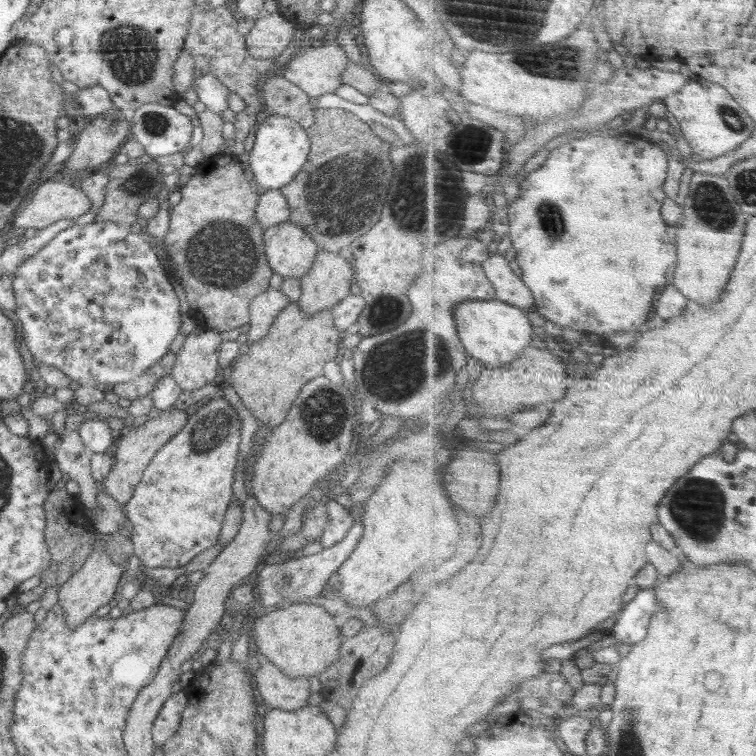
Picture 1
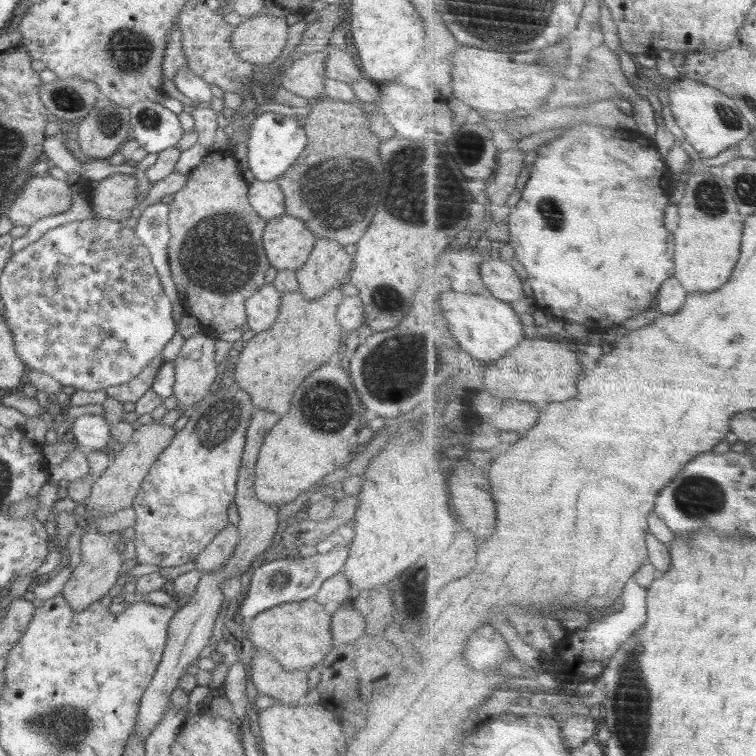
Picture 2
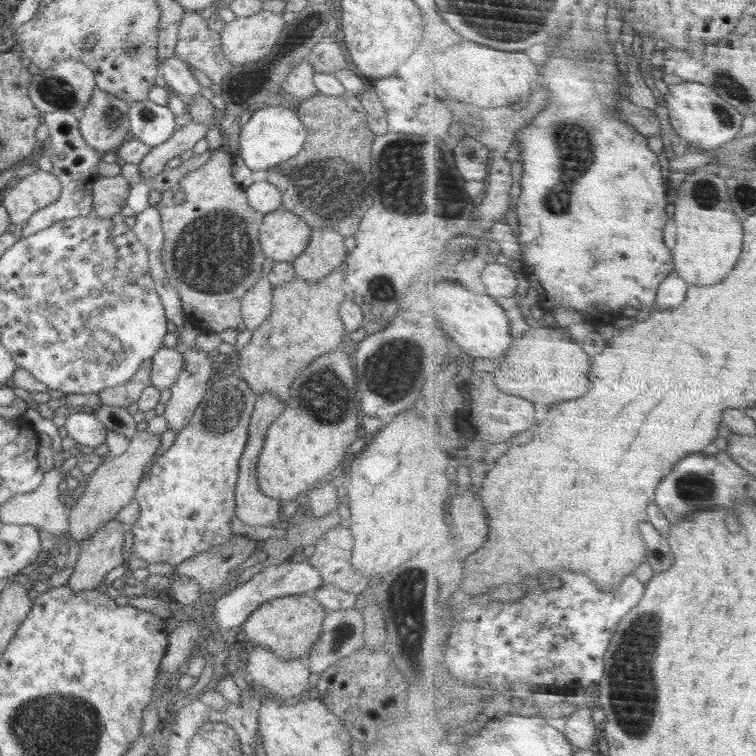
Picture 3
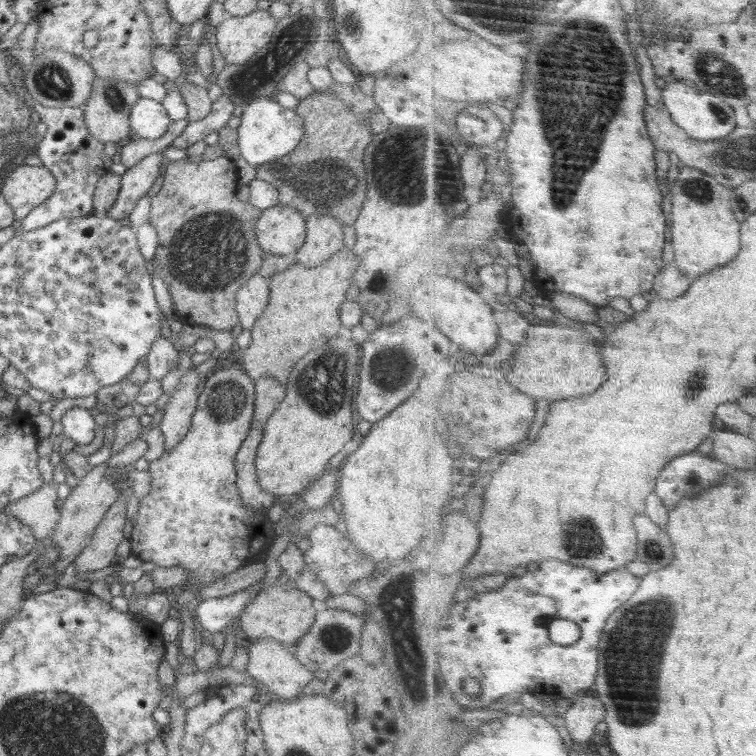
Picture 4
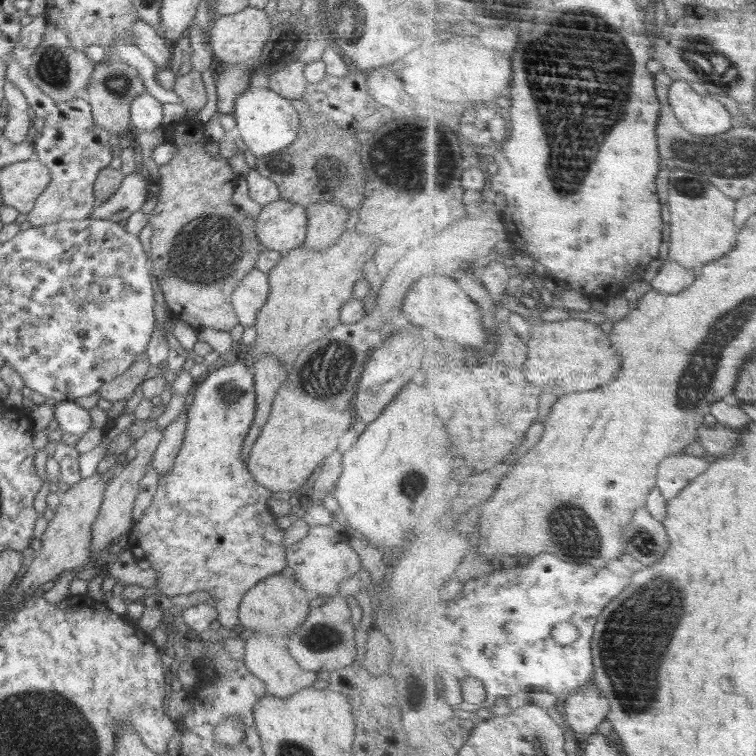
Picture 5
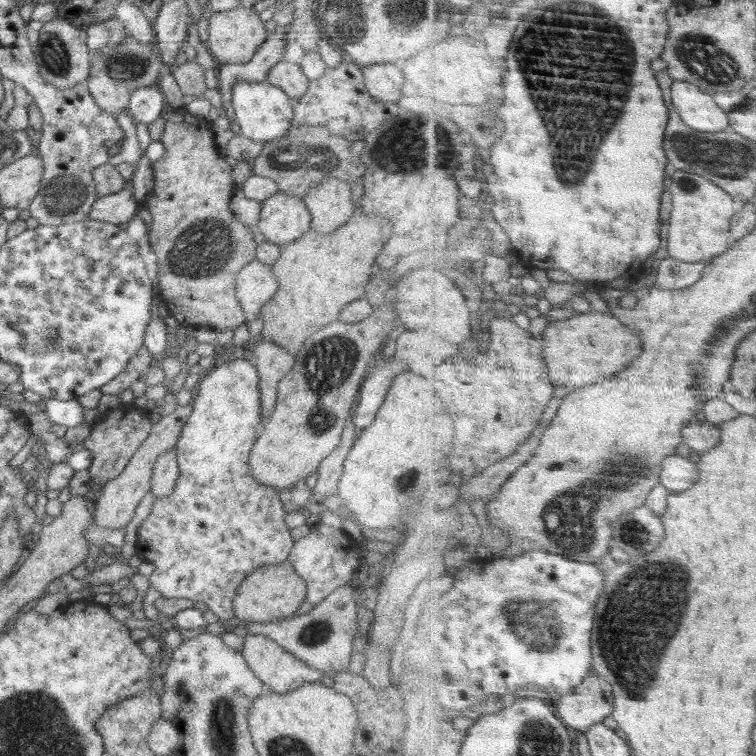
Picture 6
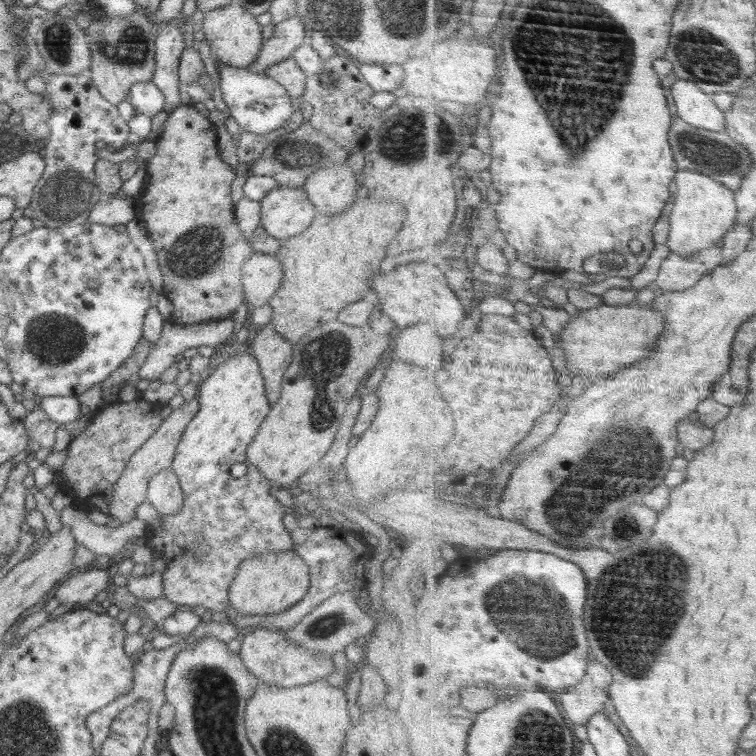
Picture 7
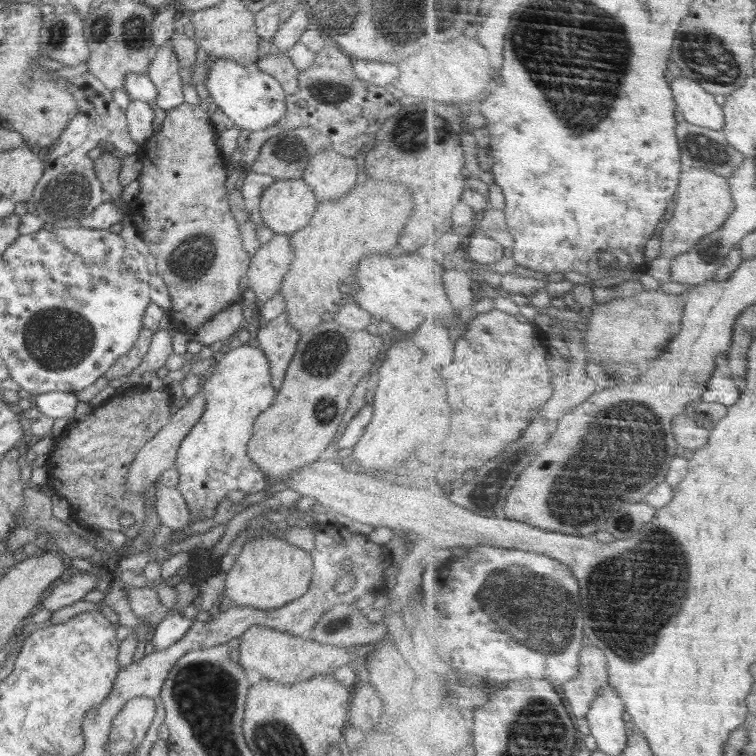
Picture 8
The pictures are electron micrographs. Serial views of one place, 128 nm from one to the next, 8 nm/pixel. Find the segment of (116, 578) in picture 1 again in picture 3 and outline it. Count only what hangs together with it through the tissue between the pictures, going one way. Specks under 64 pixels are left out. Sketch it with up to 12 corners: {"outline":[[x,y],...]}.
{"outline":[[124,523],[99,528],[81,551],[67,585],[92,590],[125,565]]}

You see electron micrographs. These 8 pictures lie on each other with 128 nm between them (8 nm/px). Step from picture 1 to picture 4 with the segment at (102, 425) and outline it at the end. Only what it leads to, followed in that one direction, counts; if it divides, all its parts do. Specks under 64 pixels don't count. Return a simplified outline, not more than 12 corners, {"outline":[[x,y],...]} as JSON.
{"outline":[[73,407],[61,418],[64,437],[92,442],[98,427],[89,409]]}

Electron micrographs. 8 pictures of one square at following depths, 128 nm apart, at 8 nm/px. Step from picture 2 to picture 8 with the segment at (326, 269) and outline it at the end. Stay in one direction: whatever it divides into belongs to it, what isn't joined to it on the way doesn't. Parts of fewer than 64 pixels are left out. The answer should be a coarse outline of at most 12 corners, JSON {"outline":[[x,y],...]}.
{"outline":[[328,146],[302,179],[317,202],[348,194],[356,161]]}

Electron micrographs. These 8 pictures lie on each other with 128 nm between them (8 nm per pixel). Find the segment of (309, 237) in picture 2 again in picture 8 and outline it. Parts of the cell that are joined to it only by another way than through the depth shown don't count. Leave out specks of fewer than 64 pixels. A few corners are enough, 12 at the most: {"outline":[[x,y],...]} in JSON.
{"outline":[[303,179],[275,180],[256,207],[289,236],[310,222],[317,198]]}

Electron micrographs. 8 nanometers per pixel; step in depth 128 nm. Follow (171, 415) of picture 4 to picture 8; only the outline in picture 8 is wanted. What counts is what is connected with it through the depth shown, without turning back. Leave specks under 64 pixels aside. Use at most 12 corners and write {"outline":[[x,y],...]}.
{"outline":[[152,485],[161,524],[177,532],[192,516],[176,486]]}

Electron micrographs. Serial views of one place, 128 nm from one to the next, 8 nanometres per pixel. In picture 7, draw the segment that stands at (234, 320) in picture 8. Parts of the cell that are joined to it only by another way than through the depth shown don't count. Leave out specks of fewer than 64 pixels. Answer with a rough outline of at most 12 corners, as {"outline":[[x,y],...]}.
{"outline":[[166,319],[136,379],[154,381],[187,348],[227,347],[234,321]]}

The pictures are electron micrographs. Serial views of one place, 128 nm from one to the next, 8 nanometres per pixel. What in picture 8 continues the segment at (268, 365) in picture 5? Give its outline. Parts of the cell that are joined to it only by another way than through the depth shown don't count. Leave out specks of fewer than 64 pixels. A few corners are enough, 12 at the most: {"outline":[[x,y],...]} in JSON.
{"outline":[[288,314],[258,330],[259,348],[272,374],[272,386],[282,386],[299,334]]}

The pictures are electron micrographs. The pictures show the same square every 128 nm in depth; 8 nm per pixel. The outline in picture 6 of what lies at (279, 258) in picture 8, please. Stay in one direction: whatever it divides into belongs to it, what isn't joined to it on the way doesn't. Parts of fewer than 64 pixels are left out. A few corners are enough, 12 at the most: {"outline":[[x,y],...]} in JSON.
{"outline":[[255,259],[240,269],[236,294],[246,323],[277,291],[276,276]]}

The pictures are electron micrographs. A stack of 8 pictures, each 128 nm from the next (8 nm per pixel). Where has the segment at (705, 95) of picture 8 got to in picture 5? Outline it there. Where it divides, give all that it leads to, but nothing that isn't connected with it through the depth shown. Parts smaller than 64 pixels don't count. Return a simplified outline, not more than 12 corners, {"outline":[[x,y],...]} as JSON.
{"outline":[[675,81],[669,101],[694,134],[737,125],[722,102]]}

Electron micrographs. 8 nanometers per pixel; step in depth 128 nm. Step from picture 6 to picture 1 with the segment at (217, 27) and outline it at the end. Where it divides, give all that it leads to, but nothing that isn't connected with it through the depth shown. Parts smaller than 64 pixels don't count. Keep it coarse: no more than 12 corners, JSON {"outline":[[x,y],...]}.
{"outline":[[280,12],[255,18],[247,51],[277,58],[295,26]]}

